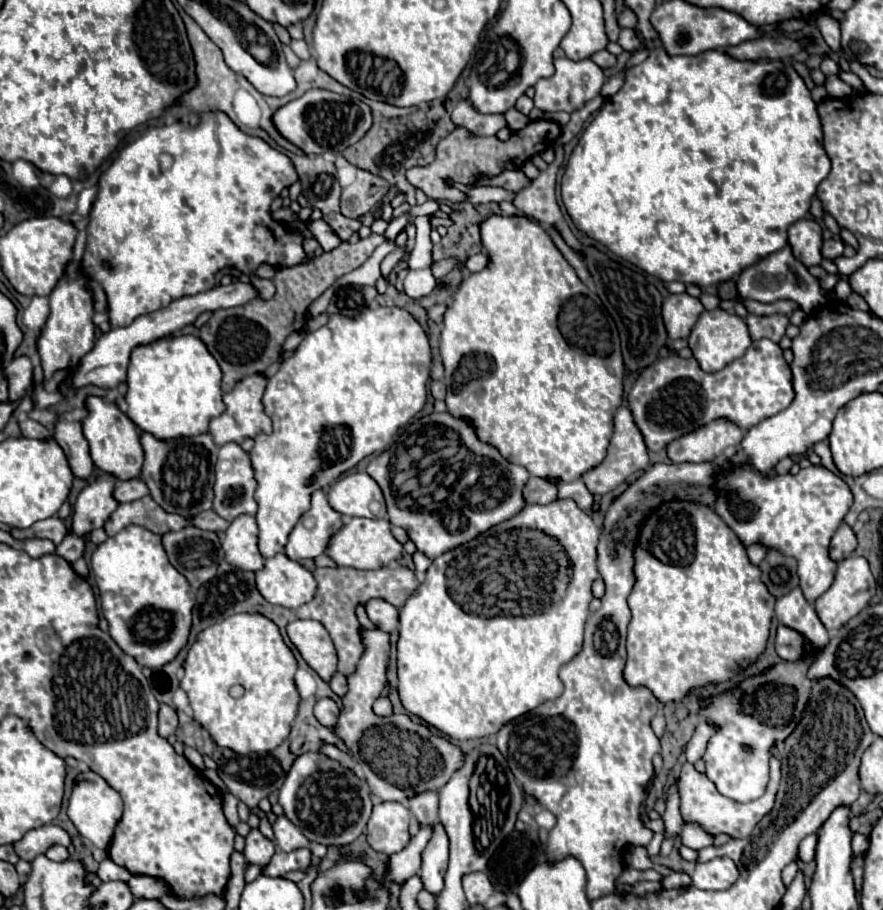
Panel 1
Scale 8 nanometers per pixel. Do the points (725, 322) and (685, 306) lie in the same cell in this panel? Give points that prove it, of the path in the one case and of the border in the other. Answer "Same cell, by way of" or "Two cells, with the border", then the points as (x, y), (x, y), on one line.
Two cells, with the border (687, 339), (690, 337), (700, 314), (705, 312), (705, 310)

